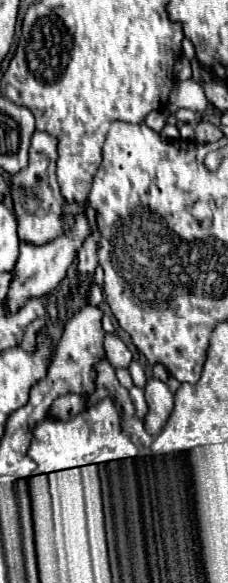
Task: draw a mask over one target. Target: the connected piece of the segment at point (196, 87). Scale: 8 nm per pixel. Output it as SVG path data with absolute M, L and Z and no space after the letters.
M187 79L187 81L177 81L175 83L175 87L171 91L171 97L169 97L169 111L172 114L181 108L203 113L207 107L209 107L209 101L203 93L203 87L197 81Z

